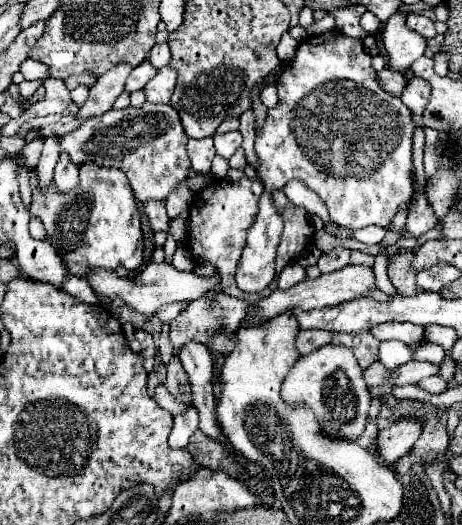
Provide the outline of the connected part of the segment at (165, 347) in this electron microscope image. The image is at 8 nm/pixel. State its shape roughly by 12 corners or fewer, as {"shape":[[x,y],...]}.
{"shape":[[168,324],[162,326],[158,352],[162,362],[168,364],[174,352]]}

